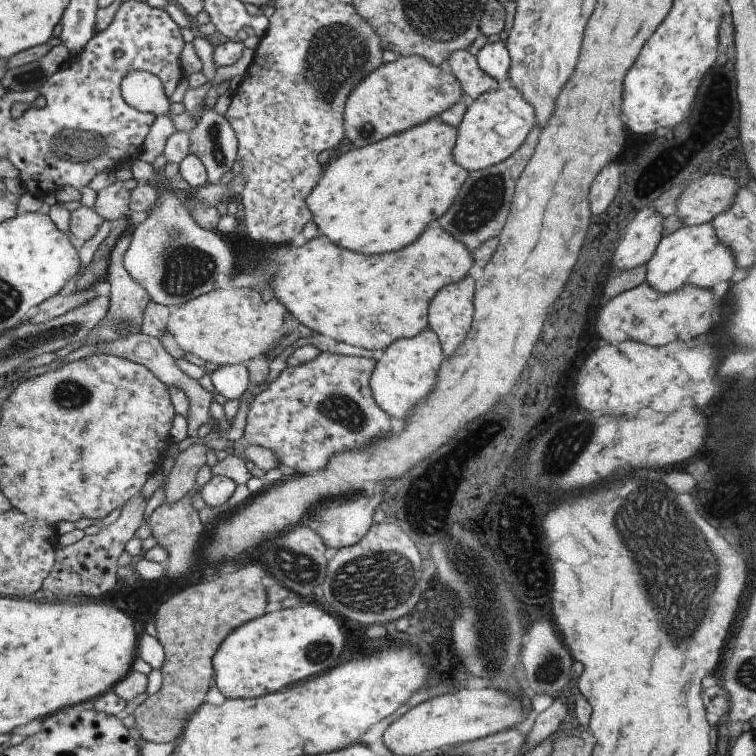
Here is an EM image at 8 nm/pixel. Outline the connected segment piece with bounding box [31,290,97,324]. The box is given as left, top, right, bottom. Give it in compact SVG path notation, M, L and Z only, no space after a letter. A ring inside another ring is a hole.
M91 290L91 292L75 292L75 294L71 294L71 296L63 296L63 294L53 296L53 298L49 298L47 302L43 302L43 304L33 312L31 322L33 322L33 324L47 324L47 322L51 322L51 320L57 320L57 318L61 318L61 316L65 316L65 314L69 314L69 312L81 308L81 306L85 306L87 302L91 302L91 300L95 300L95 298L97 298L97 296L95 296L93 290Z

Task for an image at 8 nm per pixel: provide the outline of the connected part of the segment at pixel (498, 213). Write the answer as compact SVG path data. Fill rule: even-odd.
M535 124L533 130L529 132L529 136L525 138L525 142L507 160L503 160L495 166L489 166L485 170L479 170L479 172L469 172L469 178L463 182L457 198L453 200L449 210L437 220L439 228L445 230L445 234L453 236L457 242L461 242L469 252L475 252L483 242L497 238L497 234L501 234L505 220L509 216L511 204L513 204L513 192L517 186L515 182L517 182L521 170L525 168L527 160L533 154L537 136L539 136L539 130Z

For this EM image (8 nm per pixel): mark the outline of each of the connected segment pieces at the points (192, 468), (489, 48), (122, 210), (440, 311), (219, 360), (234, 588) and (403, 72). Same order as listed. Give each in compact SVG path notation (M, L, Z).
M191 444L177 456L175 466L171 468L171 474L169 474L163 504L179 502L179 500L183 500L187 494L191 494L195 490L197 474L207 464L209 450L211 448L207 444Z
M491 42L491 44L485 44L477 54L477 66L489 74L491 78L495 78L501 86L505 86L507 82L507 70L509 70L509 54L507 54L507 48L505 48L505 42Z
M117 182L117 184L99 192L95 210L105 220L111 220L111 224L117 224L121 220L129 220L129 216L133 212L131 202L133 202L133 192L129 192L123 186L123 182Z
M467 274L459 282L443 286L429 302L429 328L437 334L441 350L447 356L469 334L473 322L475 280Z
M225 288L215 290L211 294L205 294L181 308L171 310L171 322L169 332L173 334L175 342L187 352L197 354L205 362L213 362L215 366L239 366L241 362L253 362L261 356L267 356L267 352L275 350L281 338L285 338L285 324L289 322L289 310L277 302L267 302L261 292L251 288Z
M249 564L241 570L227 570L223 572L217 580L213 582L203 582L197 586L191 586L179 594L175 594L173 598L169 598L157 612L155 616L155 626L157 626L157 638L161 642L161 646L167 652L167 664L163 666L161 674L163 674L163 686L157 694L149 696L137 710L135 710L135 724L137 730L141 734L143 742L157 742L157 744L175 744L185 728L187 722L191 720L191 716L201 710L203 706L203 698L209 692L209 686L215 684L215 676L217 672L213 670L215 664L215 656L221 650L221 646L227 642L227 638L241 626L245 626L251 620L263 618L265 616L265 608L269 604L269 586L263 582L263 578L267 576L267 568L263 564Z
M401 56L393 62L381 64L375 72L367 74L349 96L345 108L347 142L355 148L377 144L443 114L449 106L457 104L461 96L463 90L459 80L453 74L443 74L423 56Z

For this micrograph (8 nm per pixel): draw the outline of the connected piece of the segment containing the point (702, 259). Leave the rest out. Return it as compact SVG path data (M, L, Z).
M711 222L701 226L679 226L675 232L665 234L645 266L645 282L663 294L675 292L685 284L709 290L719 282L729 282L731 272L737 268L733 250L717 238L717 230Z

